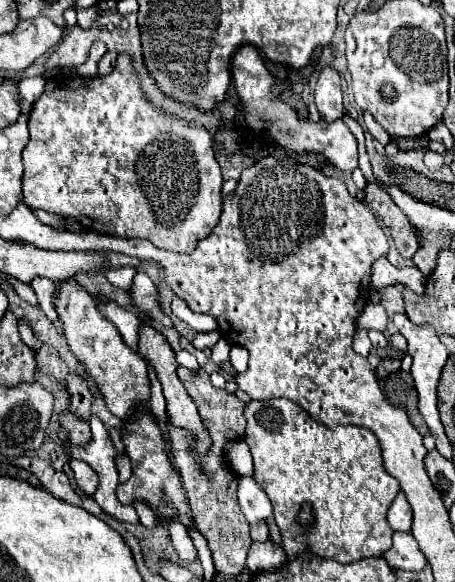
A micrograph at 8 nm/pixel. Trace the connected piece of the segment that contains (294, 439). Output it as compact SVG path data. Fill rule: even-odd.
M286 399L250 401L244 407L244 417L248 421L244 441L248 443L254 459L254 479L260 483L274 505L274 519L280 527L282 547L288 561L308 553L324 559L336 559L340 563L350 563L362 557L380 557L392 547L394 531L386 521L386 511L400 487L398 481L382 467L380 445L372 431L354 425L326 427L314 421L296 403ZM306 503L312 503L314 523L304 529L296 517Z

